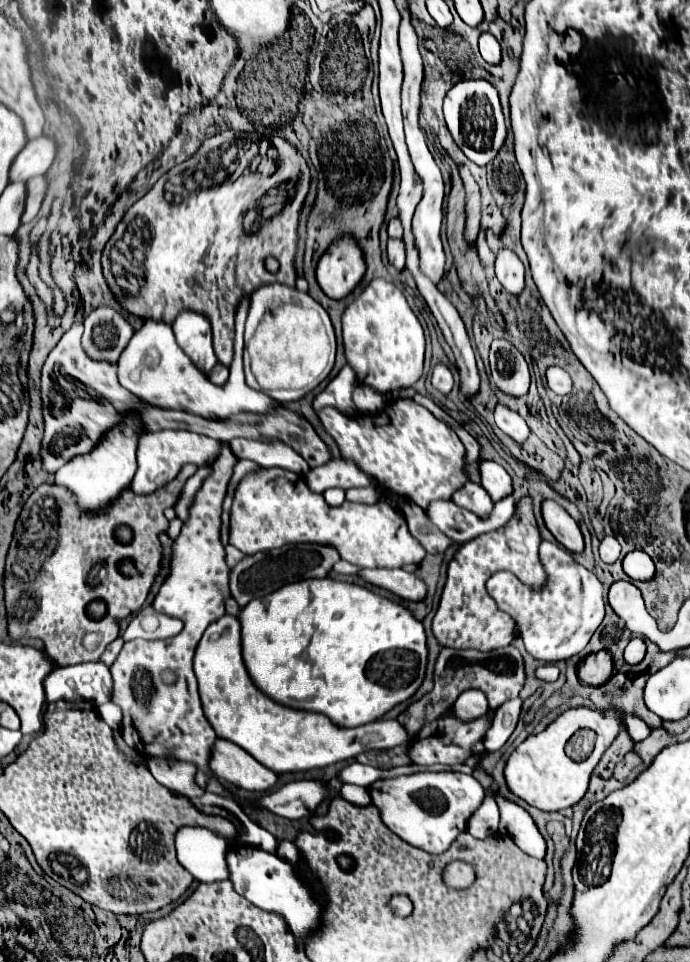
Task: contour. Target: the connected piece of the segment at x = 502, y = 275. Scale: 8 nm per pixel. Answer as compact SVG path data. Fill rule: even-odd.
M501 249L497 253L495 273L497 273L497 279L501 281L501 285L509 293L519 295L523 291L523 285L525 285L525 267L523 267L521 259L513 251Z

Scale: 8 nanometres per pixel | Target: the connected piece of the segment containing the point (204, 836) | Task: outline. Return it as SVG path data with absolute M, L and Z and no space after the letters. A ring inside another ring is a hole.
M181 827L177 831L177 859L201 883L229 879L225 860L229 841L203 827Z

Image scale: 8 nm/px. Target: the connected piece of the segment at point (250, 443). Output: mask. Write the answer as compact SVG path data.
M233 439L229 447L233 455L237 455L237 459L249 459L261 469L283 467L295 471L297 475L305 475L309 471L309 465L289 445L281 441L259 443L255 439Z

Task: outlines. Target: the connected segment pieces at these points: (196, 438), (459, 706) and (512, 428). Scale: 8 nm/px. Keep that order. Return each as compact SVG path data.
M157 431L157 433L145 433L139 439L139 447L137 447L137 463L139 469L131 481L131 489L139 495L145 493L153 493L161 487L165 487L165 483L171 483L179 471L183 469L183 465L187 463L195 463L199 467L203 465L211 465L213 459L217 459L217 455L221 455L221 443L215 439L209 439L205 435L197 435L191 431Z
M465 691L457 697L451 711L453 715L457 715L457 719L469 723L469 719L479 719L481 715L485 715L489 711L489 705L481 691Z
M501 403L495 407L495 423L503 433L513 437L517 443L523 443L531 433L525 419Z

